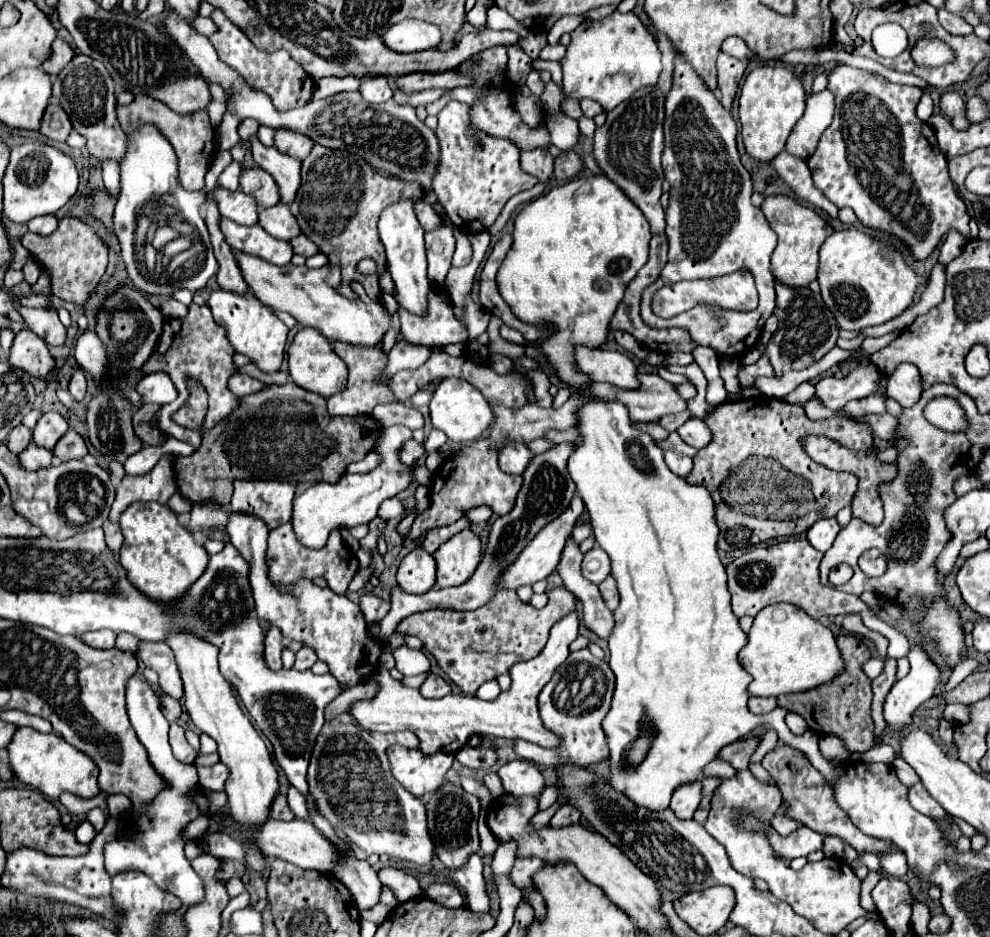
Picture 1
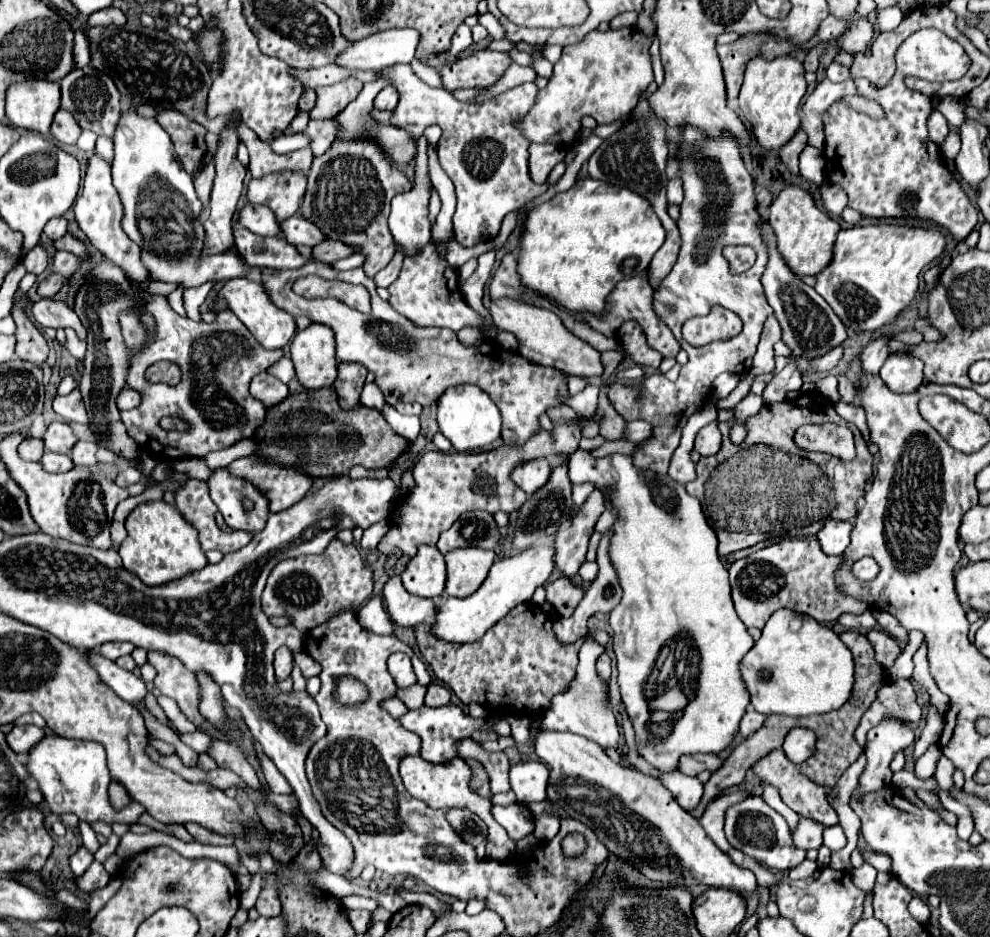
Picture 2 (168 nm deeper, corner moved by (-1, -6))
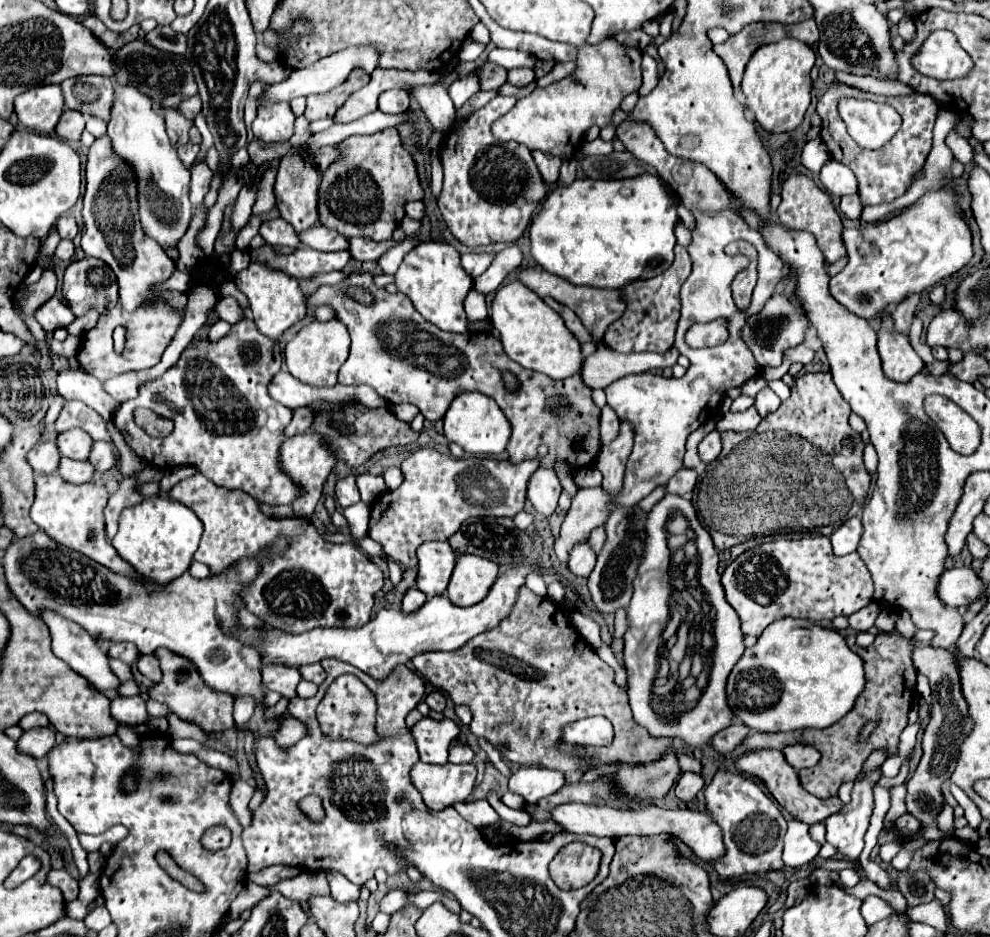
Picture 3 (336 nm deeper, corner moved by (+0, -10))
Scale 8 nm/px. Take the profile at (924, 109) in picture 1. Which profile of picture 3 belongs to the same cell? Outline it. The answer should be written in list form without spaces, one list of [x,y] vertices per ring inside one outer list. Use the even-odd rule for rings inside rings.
[[[949,131],[945,143],[961,163],[971,163],[973,161],[973,153],[971,153],[969,143],[957,131]]]

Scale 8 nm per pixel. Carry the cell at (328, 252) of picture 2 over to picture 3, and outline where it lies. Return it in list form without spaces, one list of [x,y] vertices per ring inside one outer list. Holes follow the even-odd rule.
[[[353,237],[349,241],[347,251],[351,253],[351,259],[355,259],[355,261],[377,261],[393,245],[395,245],[393,239],[389,239],[387,243],[375,243],[367,237]]]

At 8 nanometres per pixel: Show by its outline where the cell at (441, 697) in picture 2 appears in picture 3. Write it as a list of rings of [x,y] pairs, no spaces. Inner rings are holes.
[[[433,691],[433,693],[429,693],[429,695],[425,697],[425,703],[429,705],[431,711],[443,711],[447,701],[445,701],[445,695],[443,695],[441,691]]]

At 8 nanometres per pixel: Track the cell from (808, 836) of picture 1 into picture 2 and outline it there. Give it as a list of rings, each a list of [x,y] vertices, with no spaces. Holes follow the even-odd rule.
[[[750,795],[744,801],[732,805],[726,811],[726,839],[732,847],[740,849],[744,855],[760,861],[768,869],[792,869],[800,865],[806,857],[806,851],[798,849],[786,831],[786,821],[778,815],[762,797]]]

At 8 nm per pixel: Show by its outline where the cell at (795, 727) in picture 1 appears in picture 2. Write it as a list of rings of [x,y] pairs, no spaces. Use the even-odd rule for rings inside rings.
[[[796,727],[796,729],[792,729],[792,731],[786,735],[786,741],[784,741],[784,747],[782,747],[782,749],[784,749],[786,757],[788,757],[794,765],[800,765],[800,763],[804,763],[806,759],[812,757],[814,745],[816,745],[816,735],[814,735],[814,731]]]

